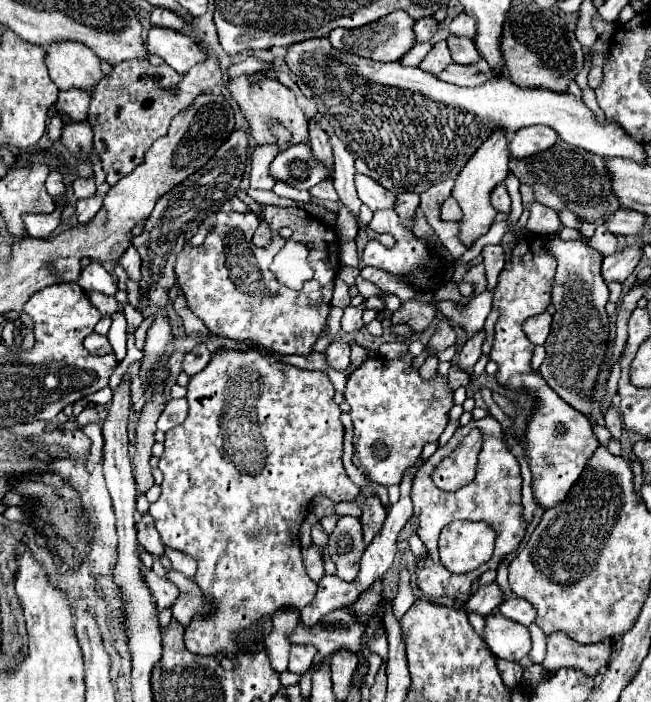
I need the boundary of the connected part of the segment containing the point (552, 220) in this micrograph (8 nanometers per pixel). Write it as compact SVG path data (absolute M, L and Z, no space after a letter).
M533 202L529 206L529 220L527 220L527 230L533 234L553 234L559 230L559 220L557 212L551 208L545 208L539 202Z

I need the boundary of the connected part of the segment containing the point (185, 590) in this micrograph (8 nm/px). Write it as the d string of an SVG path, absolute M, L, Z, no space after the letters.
M169 570L167 578L181 590L177 602L171 608L173 610L173 618L179 624L187 626L187 624L191 624L191 620L195 616L205 616L205 614L215 610L215 604L207 602L203 598L201 588L191 578L187 578L187 576L183 576L181 572L175 572L175 570Z

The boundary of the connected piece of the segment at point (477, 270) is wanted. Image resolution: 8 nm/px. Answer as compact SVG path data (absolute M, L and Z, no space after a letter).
M483 263L472 267L466 274L464 281L474 287L474 294L480 294L486 290L487 280Z

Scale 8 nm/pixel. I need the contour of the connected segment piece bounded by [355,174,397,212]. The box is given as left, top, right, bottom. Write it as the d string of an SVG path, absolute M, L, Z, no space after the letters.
M355 174L355 188L357 194L361 198L363 204L367 204L373 212L377 210L389 210L395 206L395 194L385 190L381 184L377 184L375 180L371 180L369 176L363 174Z

